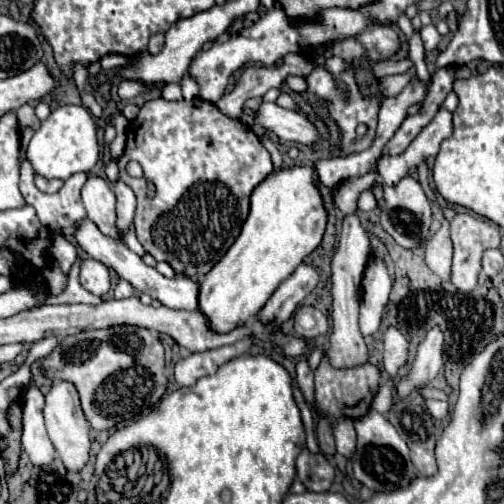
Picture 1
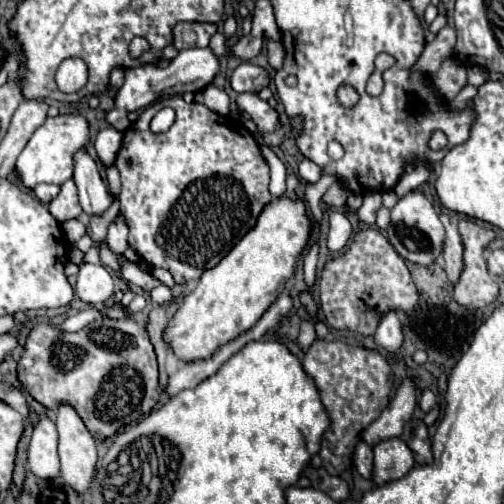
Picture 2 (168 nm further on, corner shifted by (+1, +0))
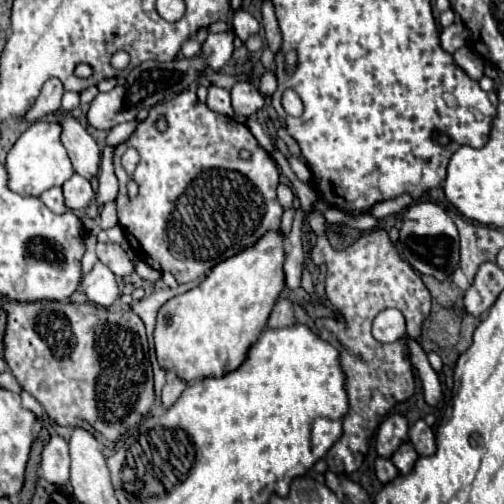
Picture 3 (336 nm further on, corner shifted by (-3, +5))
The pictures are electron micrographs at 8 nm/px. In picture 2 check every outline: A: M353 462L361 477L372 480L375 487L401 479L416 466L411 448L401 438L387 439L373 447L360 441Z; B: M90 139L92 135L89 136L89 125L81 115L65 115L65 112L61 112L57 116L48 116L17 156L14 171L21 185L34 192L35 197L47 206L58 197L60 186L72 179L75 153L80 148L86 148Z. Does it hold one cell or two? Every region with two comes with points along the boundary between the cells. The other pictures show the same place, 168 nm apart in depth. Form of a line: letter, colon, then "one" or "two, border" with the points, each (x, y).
A: two, border (372, 447), (373, 463), (372, 479)
B: two, border (59, 186), (54, 183), (40, 183), (31, 190)

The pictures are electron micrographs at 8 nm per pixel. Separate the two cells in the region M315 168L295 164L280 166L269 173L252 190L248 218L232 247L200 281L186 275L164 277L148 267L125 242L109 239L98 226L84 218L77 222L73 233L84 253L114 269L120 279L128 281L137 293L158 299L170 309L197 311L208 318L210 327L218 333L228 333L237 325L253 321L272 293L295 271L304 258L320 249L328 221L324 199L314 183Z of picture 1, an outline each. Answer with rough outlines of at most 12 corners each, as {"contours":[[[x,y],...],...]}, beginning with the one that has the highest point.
{"contours":[[[315,168],[252,190],[232,247],[199,281],[218,333],[253,321],[328,221]],[[84,218],[73,233],[84,253],[137,293],[170,309],[197,311],[199,281],[164,277],[125,242]]]}

